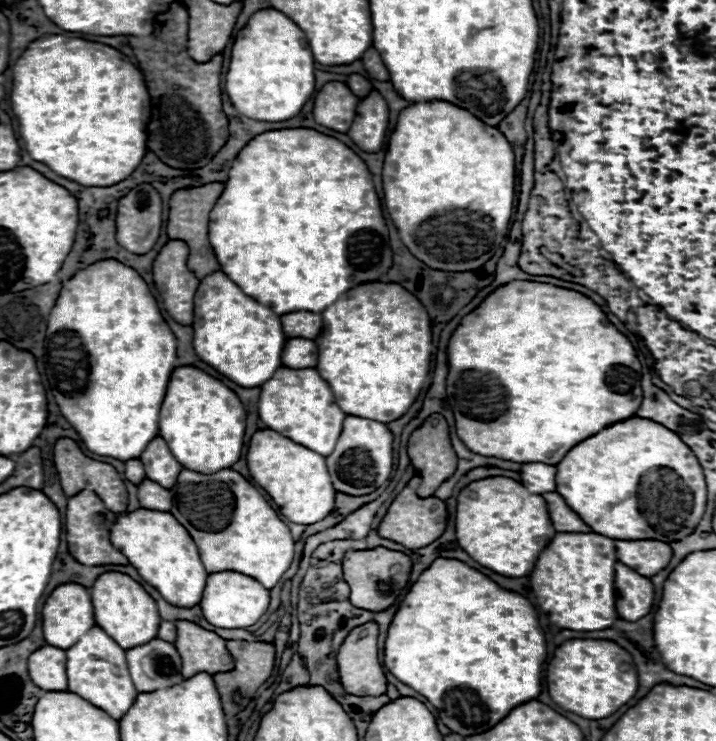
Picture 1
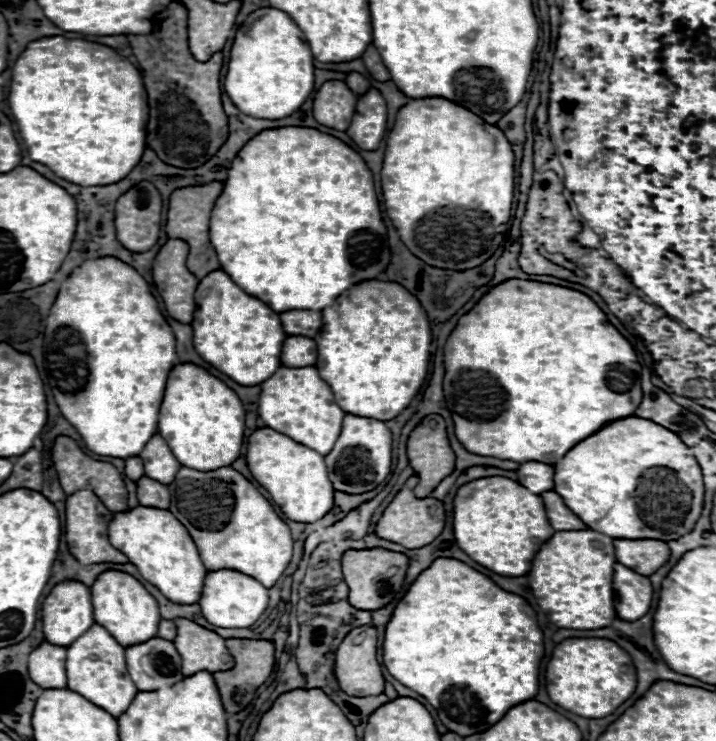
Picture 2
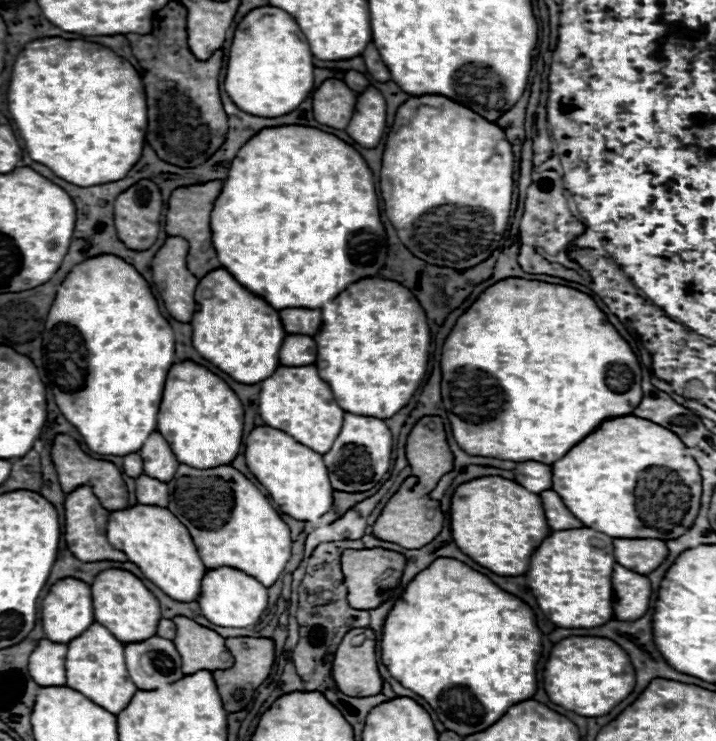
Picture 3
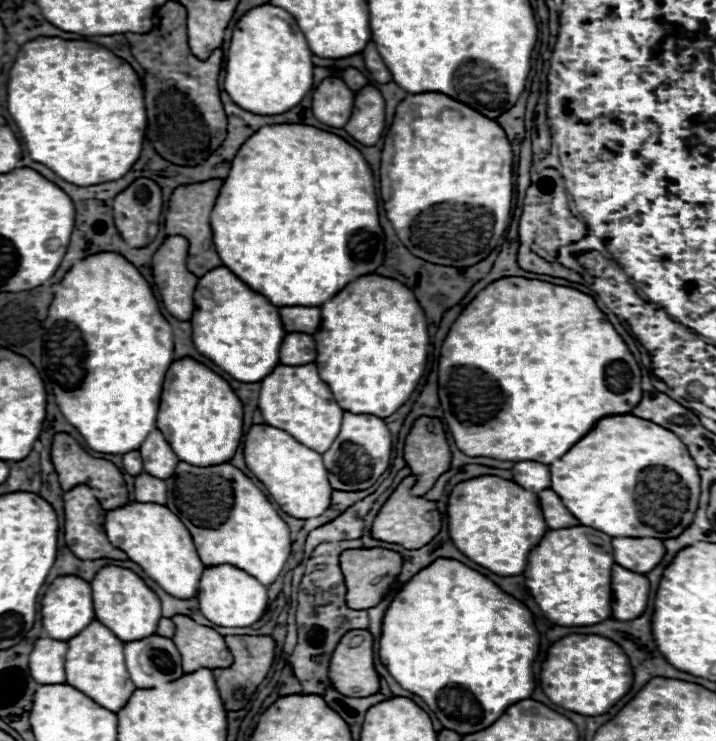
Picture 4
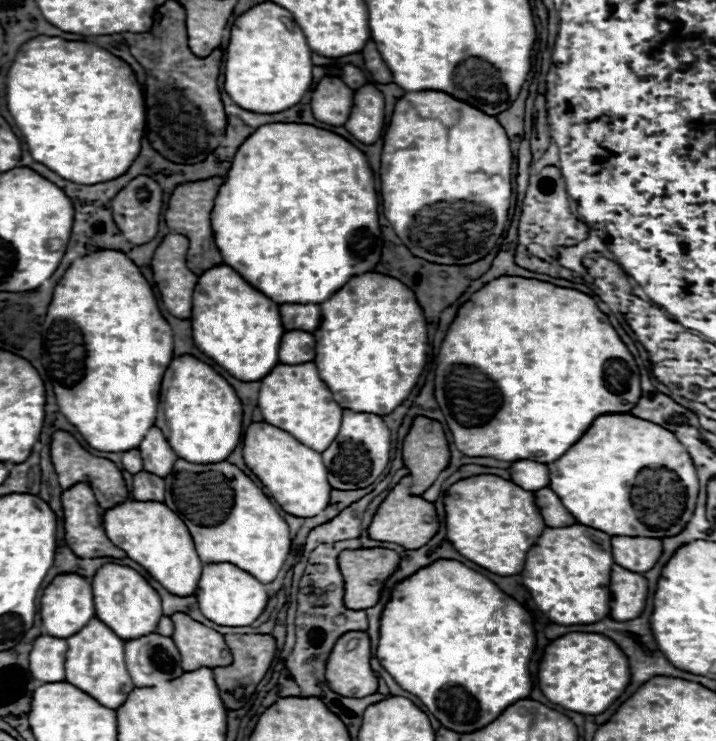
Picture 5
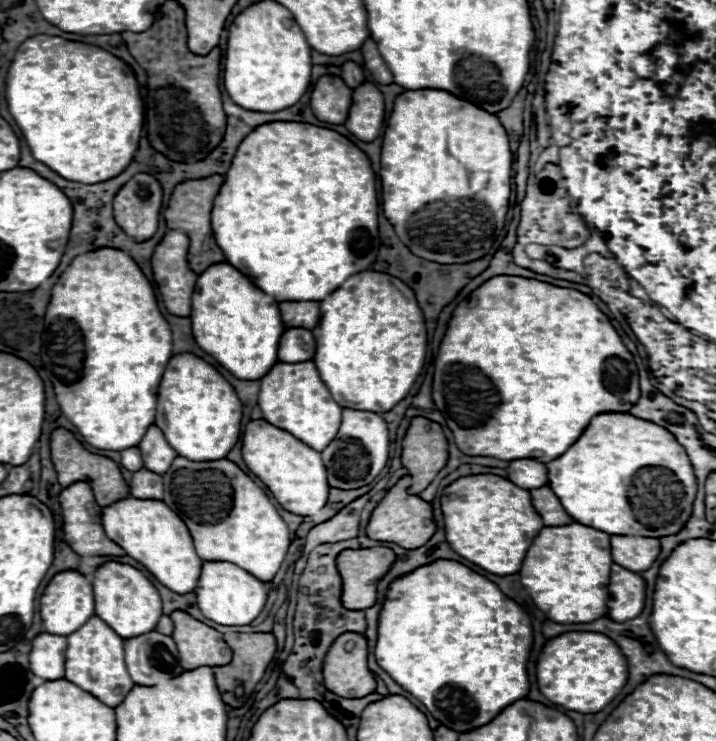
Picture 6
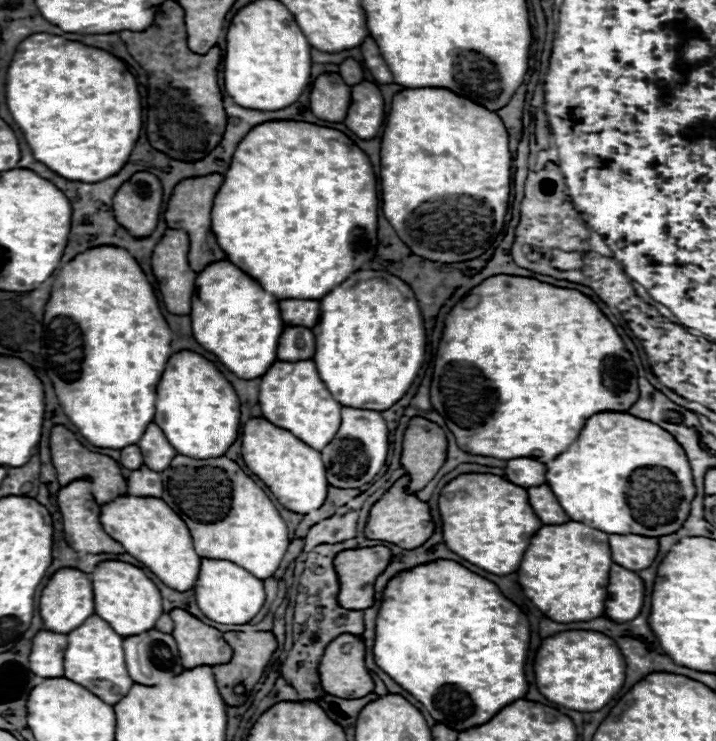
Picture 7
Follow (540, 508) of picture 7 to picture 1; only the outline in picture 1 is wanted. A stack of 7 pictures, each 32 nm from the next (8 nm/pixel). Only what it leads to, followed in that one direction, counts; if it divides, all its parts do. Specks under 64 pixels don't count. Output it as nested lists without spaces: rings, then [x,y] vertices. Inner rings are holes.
[[[548,492],[548,494],[544,494],[544,500],[548,504],[552,524],[558,532],[592,532],[592,528],[586,526],[582,522],[582,518],[578,514],[574,514],[574,510],[568,508],[568,504],[562,500],[562,496],[558,496],[556,492]]]

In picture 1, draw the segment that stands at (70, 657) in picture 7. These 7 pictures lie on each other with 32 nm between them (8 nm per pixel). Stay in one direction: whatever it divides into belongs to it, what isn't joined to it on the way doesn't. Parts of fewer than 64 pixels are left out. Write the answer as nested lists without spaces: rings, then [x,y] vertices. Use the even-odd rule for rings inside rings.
[[[94,626],[78,644],[74,644],[74,648],[66,652],[66,672],[68,672],[68,690],[82,696],[96,708],[104,710],[114,720],[120,720],[130,710],[130,706],[138,696],[128,674],[124,650],[98,626]]]

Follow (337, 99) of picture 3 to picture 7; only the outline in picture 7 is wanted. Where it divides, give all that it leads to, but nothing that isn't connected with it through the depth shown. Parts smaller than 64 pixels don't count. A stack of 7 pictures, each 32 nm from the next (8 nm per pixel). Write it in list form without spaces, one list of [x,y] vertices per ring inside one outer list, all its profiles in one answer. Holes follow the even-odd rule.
[[[322,74],[312,84],[310,108],[316,118],[344,122],[350,108],[350,86],[338,74]]]

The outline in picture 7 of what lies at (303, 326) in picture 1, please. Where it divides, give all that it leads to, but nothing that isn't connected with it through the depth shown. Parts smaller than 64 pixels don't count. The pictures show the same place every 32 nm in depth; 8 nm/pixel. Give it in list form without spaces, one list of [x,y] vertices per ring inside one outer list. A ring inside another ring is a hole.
[[[282,300],[280,314],[286,326],[314,328],[318,322],[318,300]]]

